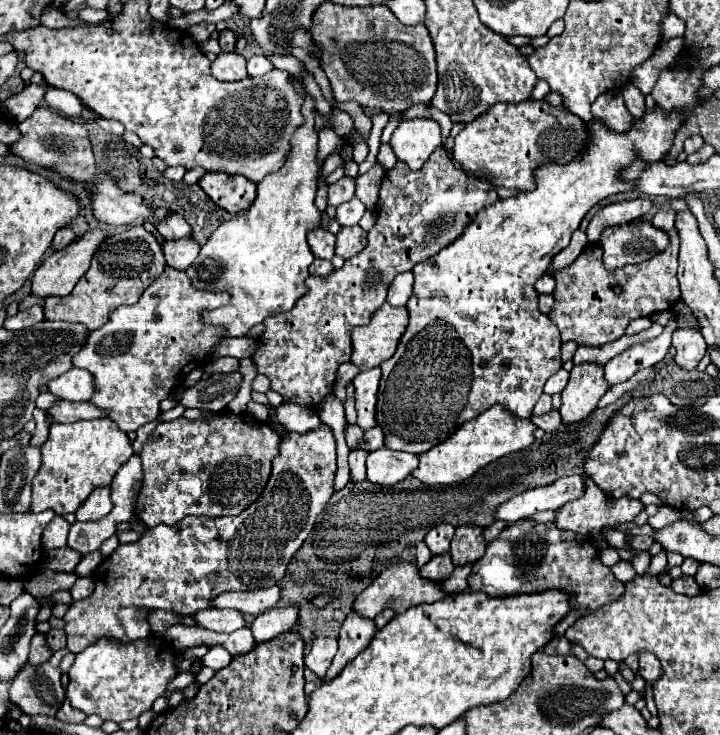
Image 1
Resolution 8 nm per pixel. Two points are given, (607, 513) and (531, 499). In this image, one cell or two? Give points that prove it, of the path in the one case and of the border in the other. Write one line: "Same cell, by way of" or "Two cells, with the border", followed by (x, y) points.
Two cells, with the border (555, 511), (558, 510), (558, 508), (561, 508), (564, 504), (567, 504), (572, 500), (577, 500), (580, 496), (584, 495), (585, 477)

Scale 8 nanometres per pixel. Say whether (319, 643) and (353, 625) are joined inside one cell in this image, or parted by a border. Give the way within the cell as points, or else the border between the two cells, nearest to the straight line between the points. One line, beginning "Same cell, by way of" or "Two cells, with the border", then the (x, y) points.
Two cells, with the border (320, 680), (326, 675), (328, 668), (332, 665), (334, 656), (337, 654), (339, 648), (338, 639)

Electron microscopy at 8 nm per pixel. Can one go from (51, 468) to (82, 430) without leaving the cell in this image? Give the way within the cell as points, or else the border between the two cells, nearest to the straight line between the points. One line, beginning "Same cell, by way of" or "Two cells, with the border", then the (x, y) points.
Same cell, by way of (68, 450)

